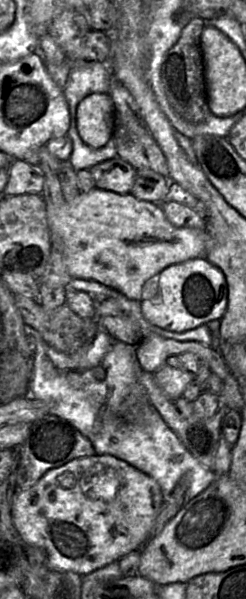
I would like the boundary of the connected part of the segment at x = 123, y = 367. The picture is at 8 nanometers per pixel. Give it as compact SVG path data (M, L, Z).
M26 325L27 333L35 338L36 349L31 361L31 397L49 405L49 414L68 421L90 440L96 454L112 455L122 459L153 478L165 497L174 490L179 480L187 475L189 487L186 502L202 493L216 478L182 444L176 433L151 404L145 387L140 382L142 368L137 359L136 346L123 343L100 329L89 348L84 352L65 354L49 346L39 333Z

